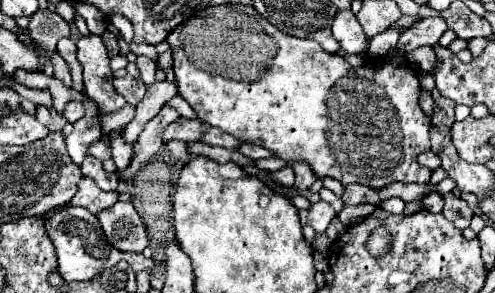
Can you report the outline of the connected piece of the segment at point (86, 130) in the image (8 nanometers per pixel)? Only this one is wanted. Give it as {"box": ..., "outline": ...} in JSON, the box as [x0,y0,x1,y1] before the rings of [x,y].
{"box":[66,114,102,164],"outline":[[[86,114],[78,122],[74,122],[74,132],[70,136],[66,136],[66,146],[68,146],[70,158],[76,164],[84,162],[84,158],[88,156],[88,148],[100,138],[102,138],[100,122],[94,116]]]}

